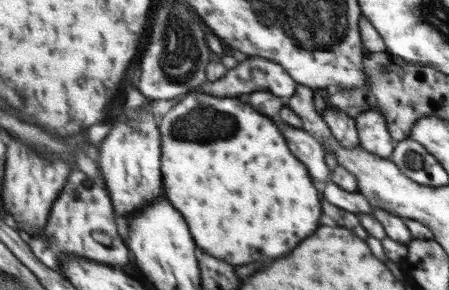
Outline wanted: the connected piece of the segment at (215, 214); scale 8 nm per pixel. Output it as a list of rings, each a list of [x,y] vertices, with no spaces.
[[[188,91],[179,104],[160,119],[159,128],[163,135],[164,193],[184,211],[196,243],[210,255],[232,265],[264,261],[266,257],[262,255],[286,255],[316,231],[322,207],[308,169],[292,155],[280,129],[248,103]]]

